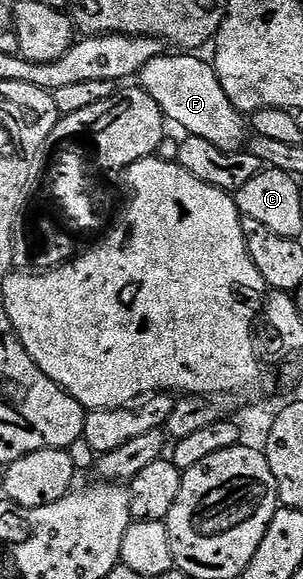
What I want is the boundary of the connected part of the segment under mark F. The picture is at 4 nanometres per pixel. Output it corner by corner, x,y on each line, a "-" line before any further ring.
162,54
151,58
147,66
143,66
139,73
139,87
159,106
159,110
164,114
166,121
170,125
178,124
182,128
182,133
207,138
211,146
219,146
219,150
224,152
240,152
247,144
247,120
246,117
233,105
231,98
223,90
223,86
217,81
217,71
213,68
208,59
200,60
197,54
173,54
168,56

